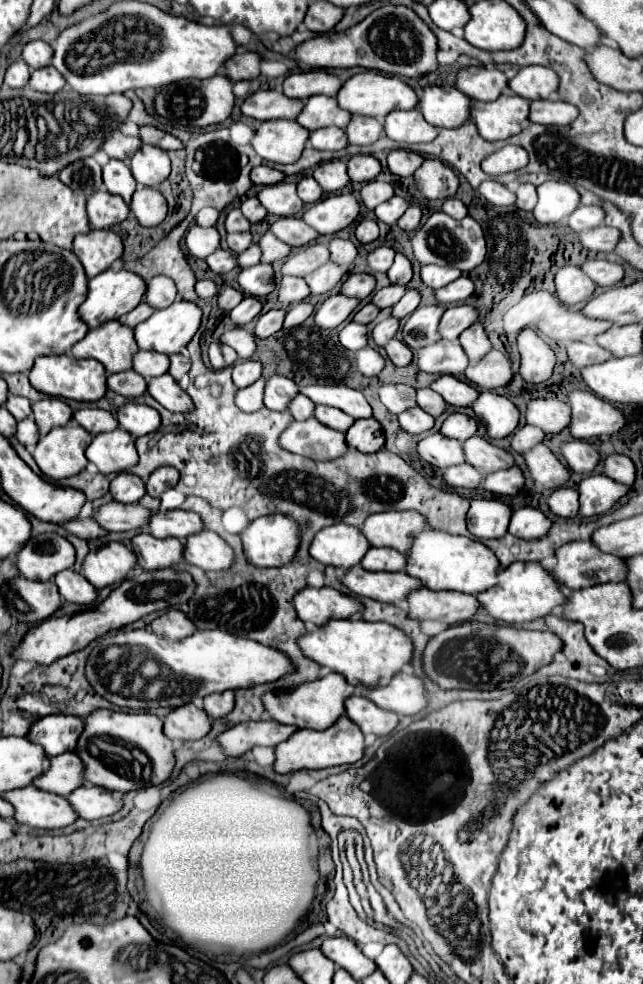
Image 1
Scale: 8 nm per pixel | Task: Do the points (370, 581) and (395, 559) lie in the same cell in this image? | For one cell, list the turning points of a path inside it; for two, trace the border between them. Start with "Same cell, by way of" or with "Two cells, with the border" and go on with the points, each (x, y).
Two cells, with the border (359, 566), (363, 567), (365, 570), (370, 571), (404, 571)

